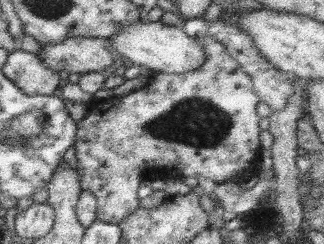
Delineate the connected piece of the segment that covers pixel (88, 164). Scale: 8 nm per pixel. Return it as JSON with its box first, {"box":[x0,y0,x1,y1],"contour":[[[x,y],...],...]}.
{"box":[73,35,262,225],"contour":[[[206,35],[200,39],[203,52],[206,54],[204,63],[196,69],[181,74],[165,74],[158,72],[157,75],[150,80],[144,87],[131,91],[125,96],[113,97],[109,102],[105,102],[105,114],[101,110],[101,106],[97,110],[89,110],[83,119],[76,122],[76,139],[73,148],[76,150],[77,158],[77,178],[81,190],[89,190],[96,198],[97,202],[97,221],[111,225],[119,225],[123,219],[127,219],[133,212],[140,207],[138,199],[138,190],[140,182],[148,174],[158,174],[165,178],[208,178],[217,185],[223,182],[231,181],[235,183],[245,182],[249,178],[257,179],[260,170],[261,161],[258,158],[258,152],[262,146],[261,133],[259,128],[259,115],[257,115],[257,104],[260,98],[254,91],[251,77],[240,67],[240,64],[224,49],[224,46],[213,40],[213,37]]]}

